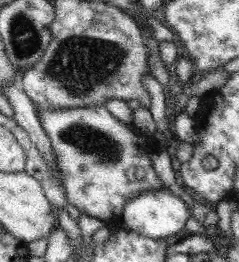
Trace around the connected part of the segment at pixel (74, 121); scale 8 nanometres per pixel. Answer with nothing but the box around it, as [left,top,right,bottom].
[38,104,166,222]

